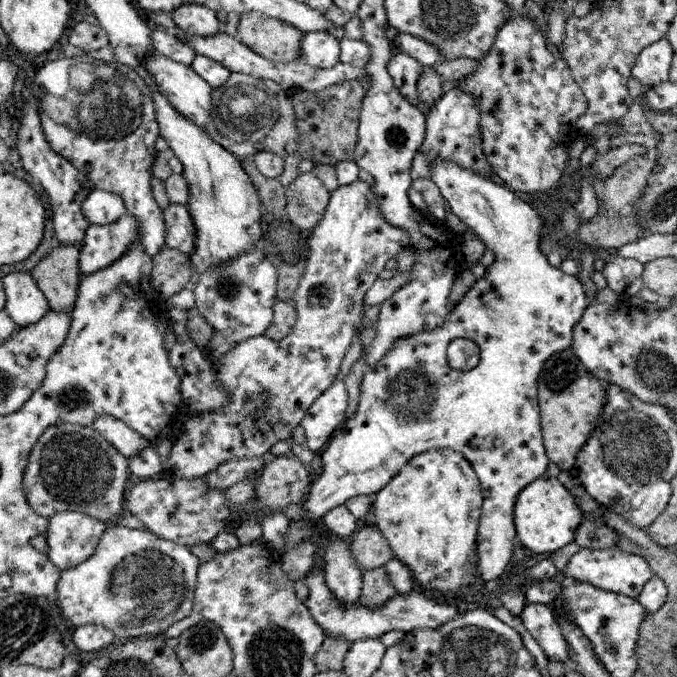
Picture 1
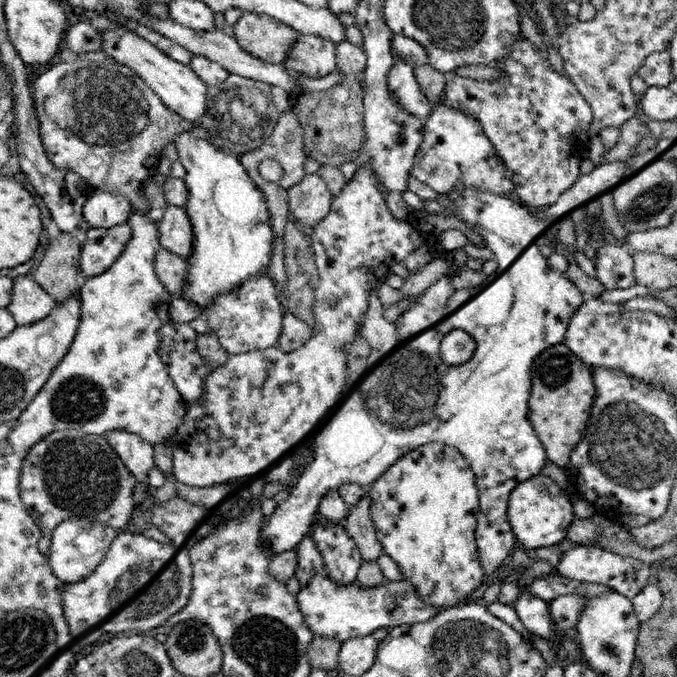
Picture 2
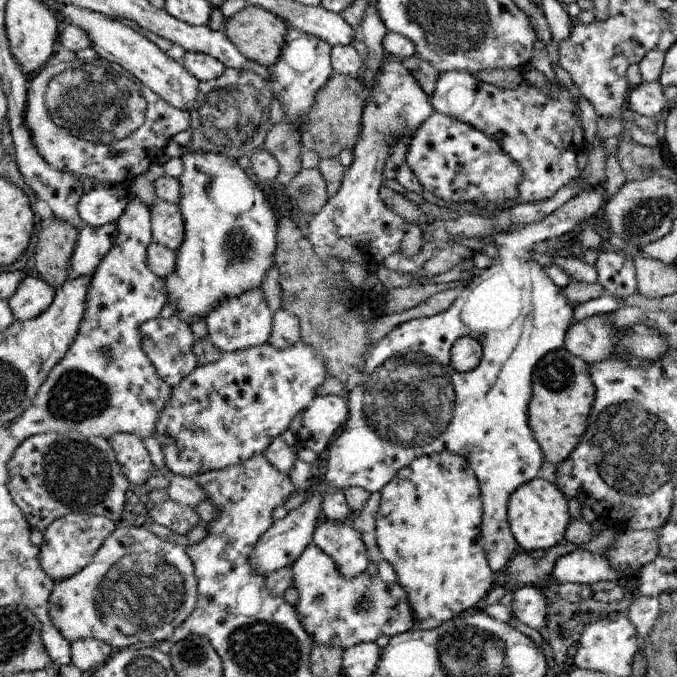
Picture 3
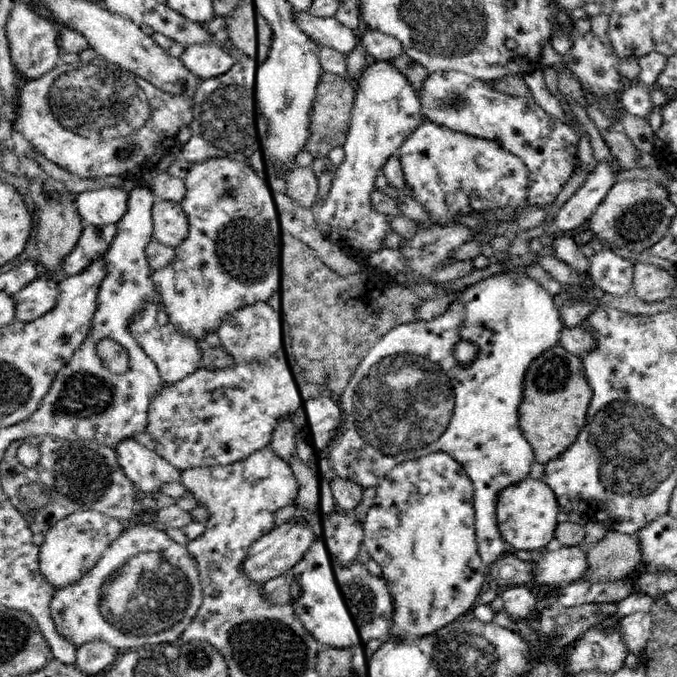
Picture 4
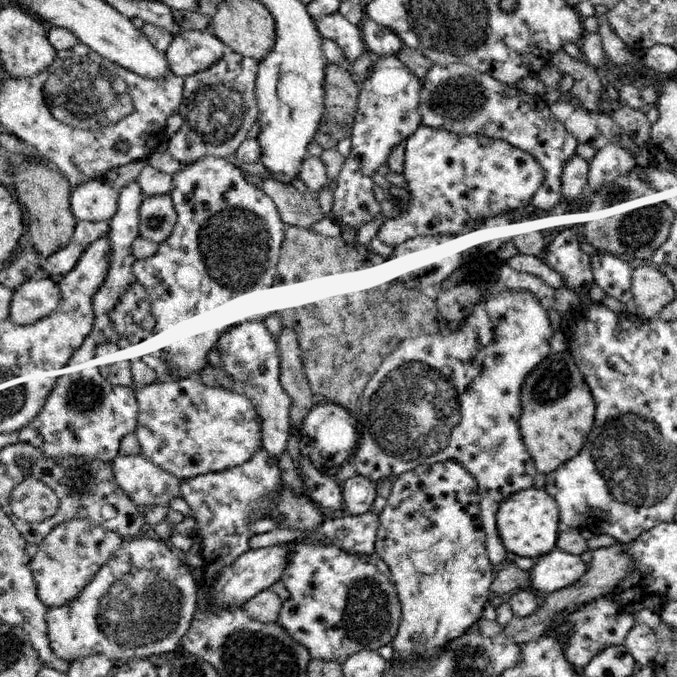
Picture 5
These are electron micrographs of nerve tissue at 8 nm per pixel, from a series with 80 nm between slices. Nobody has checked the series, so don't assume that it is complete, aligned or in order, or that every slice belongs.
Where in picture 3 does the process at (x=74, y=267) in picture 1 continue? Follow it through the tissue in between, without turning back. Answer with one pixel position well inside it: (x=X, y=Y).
(x=54, y=263)

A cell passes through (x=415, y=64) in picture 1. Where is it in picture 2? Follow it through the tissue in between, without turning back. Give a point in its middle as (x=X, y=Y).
(x=404, y=86)

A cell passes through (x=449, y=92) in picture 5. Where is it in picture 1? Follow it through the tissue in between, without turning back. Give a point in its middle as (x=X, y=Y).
(x=529, y=103)

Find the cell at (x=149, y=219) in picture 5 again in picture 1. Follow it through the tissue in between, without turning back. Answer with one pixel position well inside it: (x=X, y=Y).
(x=181, y=231)

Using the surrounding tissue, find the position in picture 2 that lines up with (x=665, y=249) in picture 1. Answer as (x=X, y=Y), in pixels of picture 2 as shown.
(x=659, y=242)

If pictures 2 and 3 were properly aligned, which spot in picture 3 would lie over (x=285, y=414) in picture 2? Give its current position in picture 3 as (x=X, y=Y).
(x=276, y=403)

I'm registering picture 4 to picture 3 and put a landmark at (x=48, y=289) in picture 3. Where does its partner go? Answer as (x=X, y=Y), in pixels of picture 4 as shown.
(x=52, y=288)

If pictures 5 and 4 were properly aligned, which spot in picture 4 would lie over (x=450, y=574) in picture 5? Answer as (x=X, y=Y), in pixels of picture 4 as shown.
(x=441, y=568)

